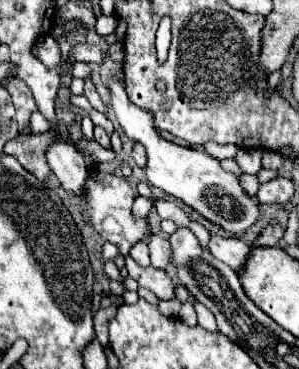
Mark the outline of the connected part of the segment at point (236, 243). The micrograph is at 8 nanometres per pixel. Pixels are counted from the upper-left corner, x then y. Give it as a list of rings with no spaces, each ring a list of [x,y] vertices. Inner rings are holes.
[[[211,236],[209,248],[211,248],[211,254],[215,258],[229,264],[235,272],[241,272],[245,268],[245,262],[247,262],[247,258],[251,254],[251,246],[247,246],[245,242],[241,242],[237,238]]]

